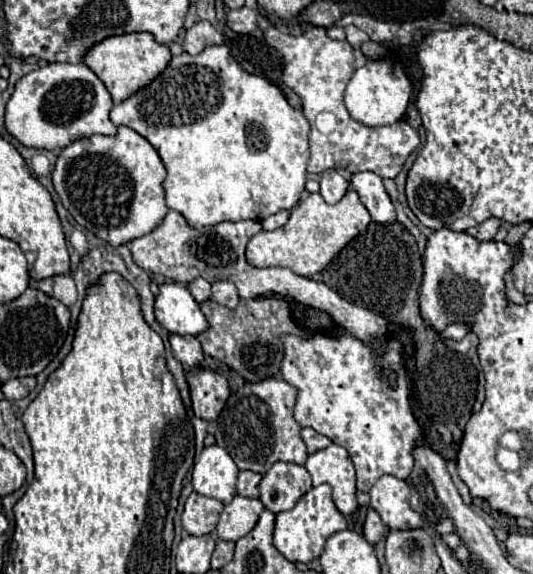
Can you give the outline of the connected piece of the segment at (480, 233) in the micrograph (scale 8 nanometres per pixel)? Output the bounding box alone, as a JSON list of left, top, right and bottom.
[468,217,500,241]

